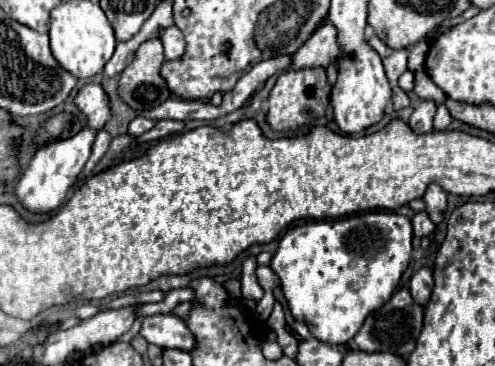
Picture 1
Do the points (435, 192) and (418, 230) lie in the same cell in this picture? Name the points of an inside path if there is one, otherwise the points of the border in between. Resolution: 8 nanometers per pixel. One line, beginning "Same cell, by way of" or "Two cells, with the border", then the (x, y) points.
Two cells, with the border (425, 211), (429, 215), (429, 218), (431, 218), (431, 220), (436, 225)

